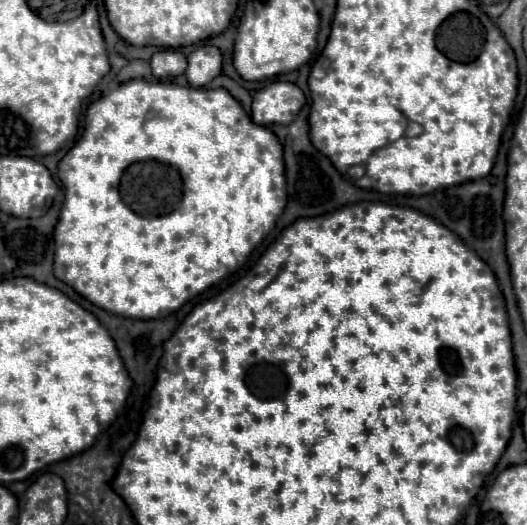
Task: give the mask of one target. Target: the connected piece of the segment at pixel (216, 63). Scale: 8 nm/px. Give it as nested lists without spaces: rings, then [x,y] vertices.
[[[200,46],[188,56],[186,78],[190,86],[200,88],[222,72],[222,54],[216,46]]]

